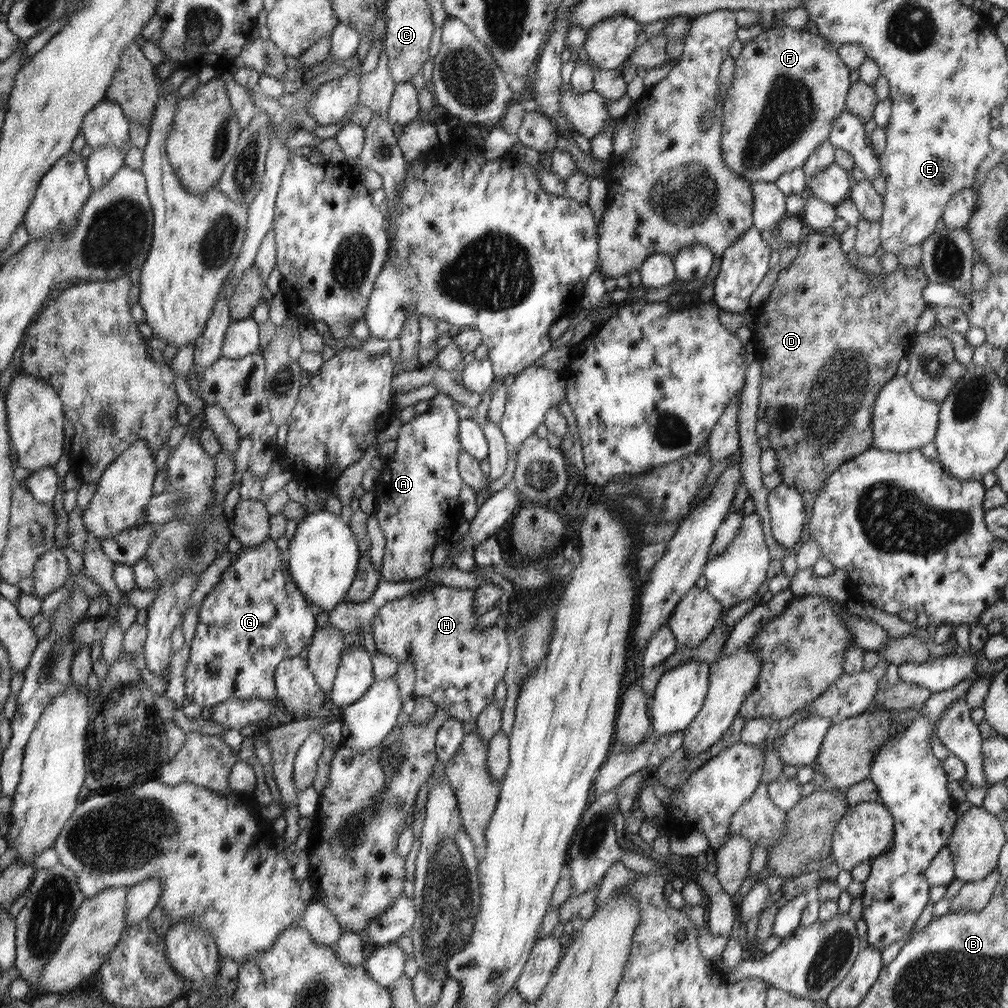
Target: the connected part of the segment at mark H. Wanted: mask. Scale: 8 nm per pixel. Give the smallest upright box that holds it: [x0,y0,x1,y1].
[371,585,508,723]

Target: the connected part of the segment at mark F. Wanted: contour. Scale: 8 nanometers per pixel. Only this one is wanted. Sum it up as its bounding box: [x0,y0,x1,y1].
[722,25,852,184]

